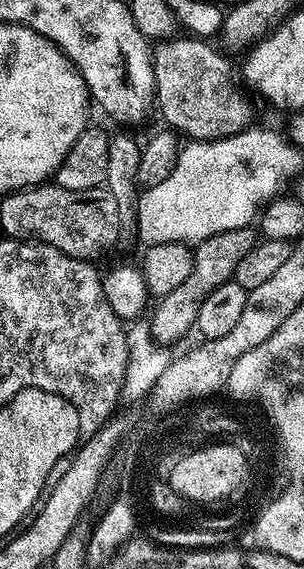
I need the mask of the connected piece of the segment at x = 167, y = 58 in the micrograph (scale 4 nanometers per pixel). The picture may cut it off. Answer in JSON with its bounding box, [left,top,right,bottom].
[152,37,250,140]

